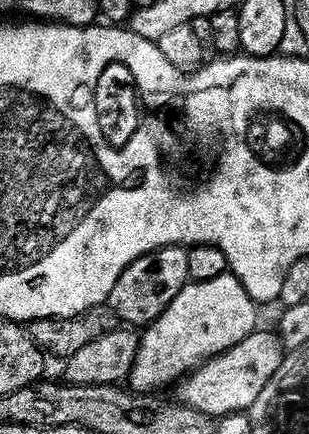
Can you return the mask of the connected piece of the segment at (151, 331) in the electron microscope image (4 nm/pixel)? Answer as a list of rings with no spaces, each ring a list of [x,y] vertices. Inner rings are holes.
[[[226,273],[215,277],[215,281],[203,281],[202,283],[188,282],[185,288],[175,297],[169,308],[160,317],[144,328],[140,336],[141,348],[137,354],[137,360],[130,373],[128,382],[132,390],[137,393],[161,393],[164,387],[180,384],[182,380],[201,368],[210,359],[215,359],[224,351],[229,351],[235,345],[243,342],[248,335],[258,330],[257,323],[258,304],[243,289],[243,285],[232,273]]]

